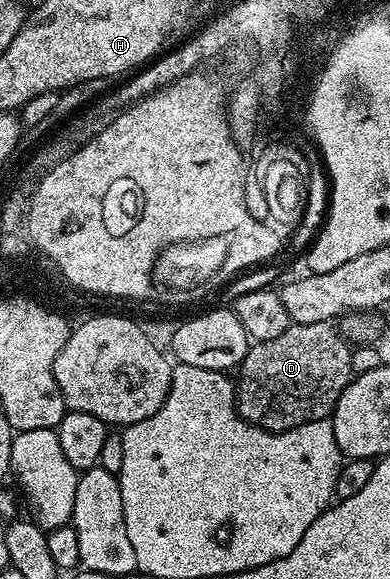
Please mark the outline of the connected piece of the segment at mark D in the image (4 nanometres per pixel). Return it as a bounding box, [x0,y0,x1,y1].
[236,322,356,434]

